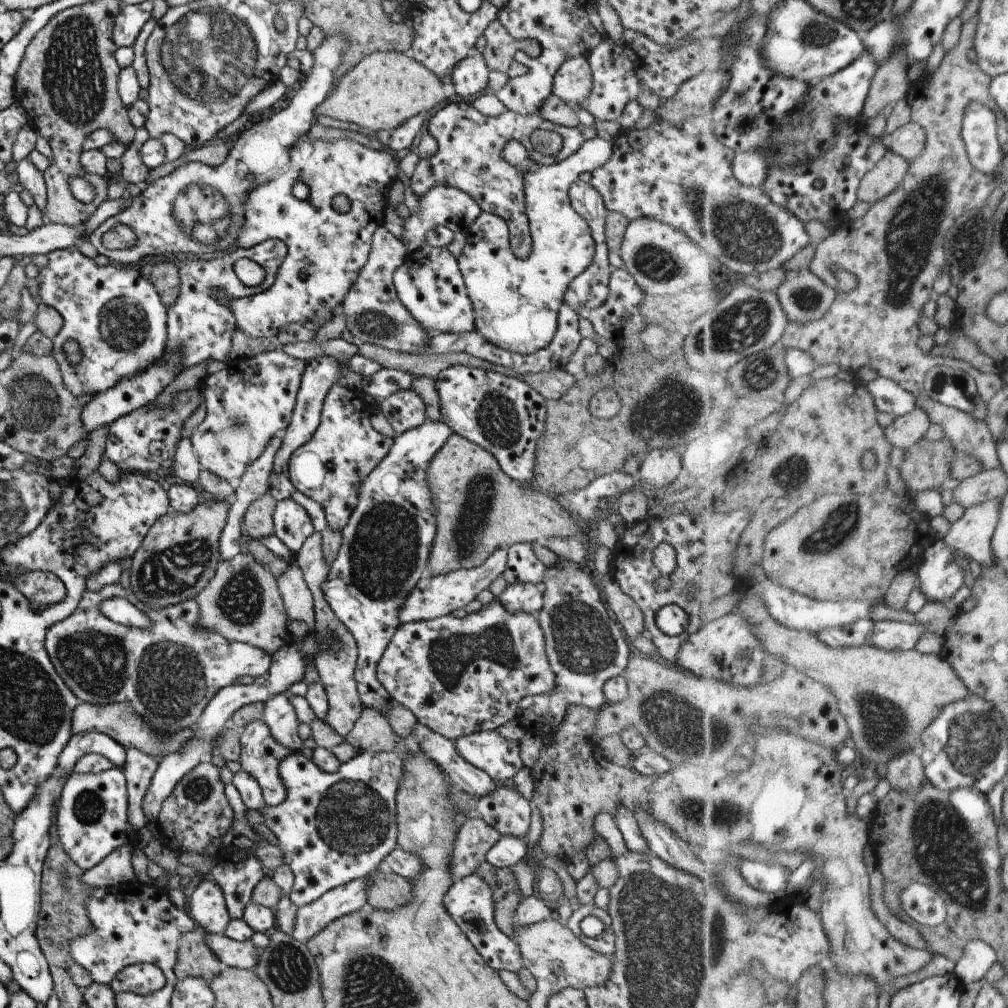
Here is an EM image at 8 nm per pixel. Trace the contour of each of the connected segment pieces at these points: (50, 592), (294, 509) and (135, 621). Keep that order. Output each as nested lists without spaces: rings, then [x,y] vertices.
[[[26,570],[24,573],[17,573],[13,583],[24,593],[32,606],[40,609],[61,603],[67,591],[59,576],[45,570]]]
[[[291,498],[277,501],[273,512],[273,532],[292,554],[296,554],[304,541],[317,530],[311,516],[300,503]]]
[[[114,597],[101,604],[101,611],[115,623],[131,627],[153,627],[152,613],[144,610],[138,604],[132,604],[126,599]]]

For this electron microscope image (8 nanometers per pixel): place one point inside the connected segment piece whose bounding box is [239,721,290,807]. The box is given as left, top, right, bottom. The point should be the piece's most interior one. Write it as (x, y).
(260, 754)

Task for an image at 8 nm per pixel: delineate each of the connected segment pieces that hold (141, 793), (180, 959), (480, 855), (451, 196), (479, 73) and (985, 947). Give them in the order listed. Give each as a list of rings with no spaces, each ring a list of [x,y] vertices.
[[[135,748],[126,749],[126,760],[123,773],[128,789],[128,822],[139,831],[148,825],[142,810],[142,801],[158,766],[158,760]]]
[[[196,924],[180,940],[174,972],[178,980],[204,978],[210,982],[224,968],[216,953],[208,946],[207,930]]]
[[[482,817],[468,818],[462,822],[449,856],[449,875],[452,880],[472,875],[485,861],[486,852],[500,837],[498,830]]]
[[[444,185],[435,186],[430,189],[423,197],[419,198],[420,211],[412,213],[408,220],[404,221],[404,242],[407,252],[415,251],[416,249],[422,248],[425,244],[425,234],[433,227],[444,225],[452,232],[460,231],[462,229],[465,232],[470,228],[470,225],[481,215],[481,208],[477,206],[474,199],[466,192],[455,189],[454,187],[445,187]]]
[[[473,51],[455,66],[448,89],[459,100],[472,98],[487,87],[489,72],[482,54]]]
[[[975,940],[967,948],[967,955],[964,956],[964,960],[957,963],[955,973],[964,984],[984,981],[984,975],[986,972],[990,972],[990,968],[996,964],[996,960],[998,960],[998,953],[992,944]]]

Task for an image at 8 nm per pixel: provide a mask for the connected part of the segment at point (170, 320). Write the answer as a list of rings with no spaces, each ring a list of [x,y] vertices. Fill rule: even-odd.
[[[268,238],[264,242],[250,248],[239,247],[227,252],[222,258],[202,258],[198,261],[193,257],[182,257],[182,268],[179,269],[181,287],[176,302],[167,309],[167,348],[171,353],[180,353],[183,358],[183,370],[198,363],[219,360],[226,362],[231,353],[232,337],[237,331],[237,320],[227,305],[219,304],[211,292],[223,290],[232,298],[252,297],[268,290],[276,280],[278,269],[287,255],[287,246],[278,238]],[[248,258],[256,261],[267,272],[266,279],[258,286],[247,287],[235,273],[234,263]]]

